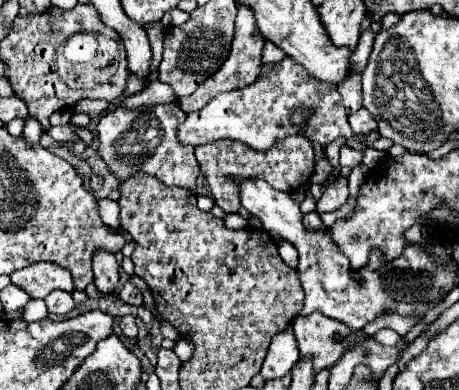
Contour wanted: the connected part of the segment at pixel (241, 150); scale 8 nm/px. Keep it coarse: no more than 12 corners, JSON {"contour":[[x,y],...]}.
{"contour":[[223,140],[195,148],[211,196],[239,212],[239,186],[261,178],[293,194],[313,173],[311,142],[271,152]]}

